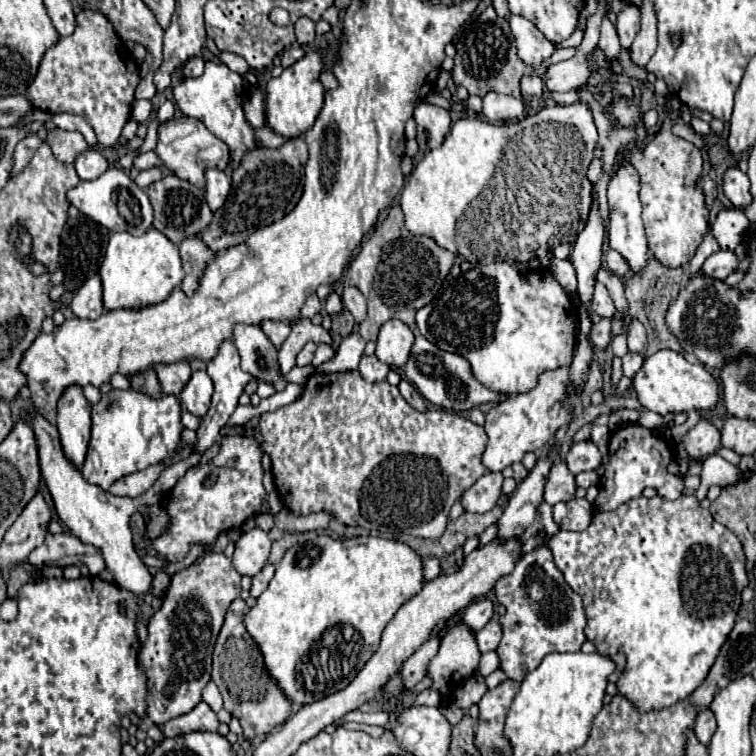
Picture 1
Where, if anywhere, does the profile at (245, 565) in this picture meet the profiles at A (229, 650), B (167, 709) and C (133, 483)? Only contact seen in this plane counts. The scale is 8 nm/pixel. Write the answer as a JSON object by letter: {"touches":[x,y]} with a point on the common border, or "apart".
{"A":"apart","B":{"touches":[235,568]},"C":"apart"}

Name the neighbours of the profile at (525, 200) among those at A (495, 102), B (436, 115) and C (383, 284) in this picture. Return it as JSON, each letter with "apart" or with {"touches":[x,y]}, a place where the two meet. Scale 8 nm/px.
{"A":{"touches":[497,122]},"B":{"touches":[443,141]},"C":{"touches":[423,235]}}

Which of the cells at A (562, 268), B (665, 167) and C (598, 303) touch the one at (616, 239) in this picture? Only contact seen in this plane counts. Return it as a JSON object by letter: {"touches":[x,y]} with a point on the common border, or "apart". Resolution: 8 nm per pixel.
{"A":"apart","B":{"touches":[639,198]},"C":"apart"}

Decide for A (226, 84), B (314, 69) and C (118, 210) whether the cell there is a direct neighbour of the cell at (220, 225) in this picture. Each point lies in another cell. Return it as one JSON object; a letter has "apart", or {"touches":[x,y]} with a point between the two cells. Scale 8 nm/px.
{"A":{"touches":[244,156]},"B":{"touches":[294,138]},"C":"apart"}

